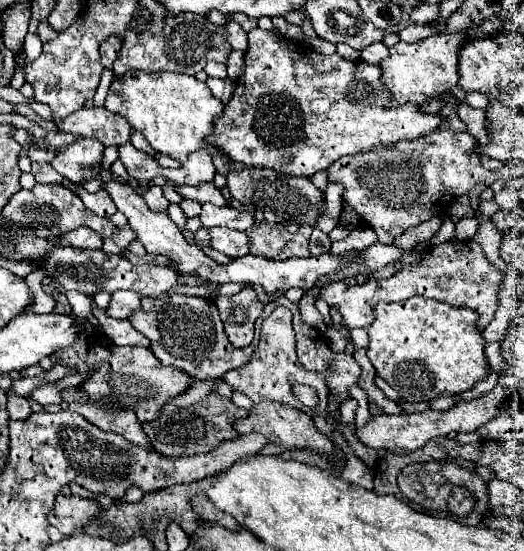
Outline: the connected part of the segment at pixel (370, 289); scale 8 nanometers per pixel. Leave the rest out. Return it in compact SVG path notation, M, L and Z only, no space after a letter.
M448 240L428 248L422 254L422 262L406 266L390 278L370 278L362 286L346 286L344 282L328 284L322 288L322 296L330 306L338 306L342 320L350 328L368 328L372 324L372 310L380 302L396 302L412 296L424 296L438 302L446 302L456 308L472 308L478 312L478 330L484 330L498 308L498 284L504 274L496 270L484 256L484 250L474 240Z

